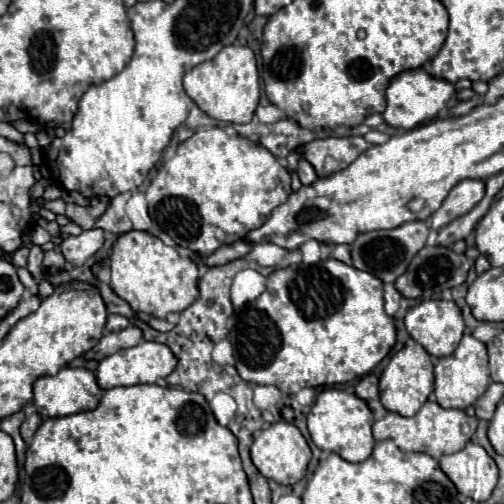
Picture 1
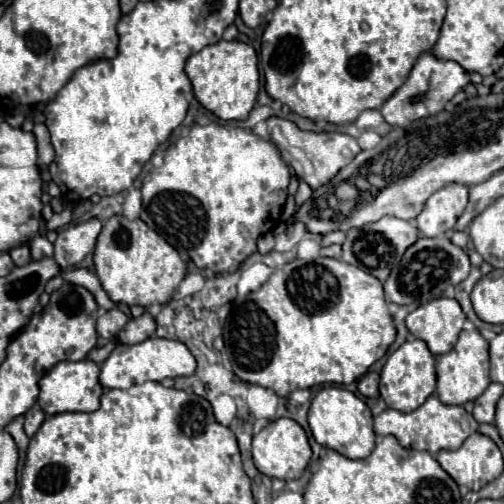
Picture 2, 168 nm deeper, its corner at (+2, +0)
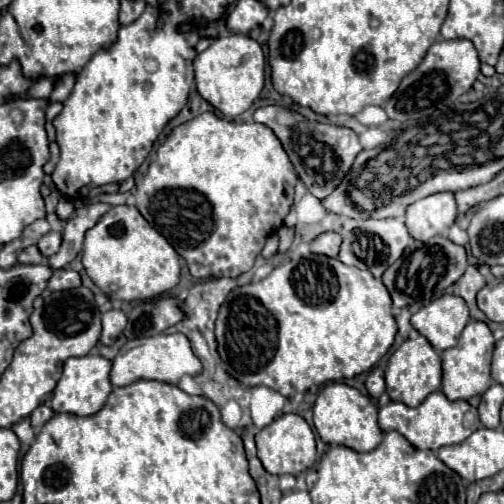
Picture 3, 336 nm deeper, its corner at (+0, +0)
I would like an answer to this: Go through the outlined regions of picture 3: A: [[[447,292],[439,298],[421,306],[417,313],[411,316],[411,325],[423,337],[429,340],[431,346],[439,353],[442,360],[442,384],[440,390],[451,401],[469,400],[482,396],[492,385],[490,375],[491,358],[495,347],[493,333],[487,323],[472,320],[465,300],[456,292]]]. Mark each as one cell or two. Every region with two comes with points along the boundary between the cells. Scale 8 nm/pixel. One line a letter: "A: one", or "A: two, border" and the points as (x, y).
A: two, border (470, 318), (457, 337), (456, 343), (439, 353)

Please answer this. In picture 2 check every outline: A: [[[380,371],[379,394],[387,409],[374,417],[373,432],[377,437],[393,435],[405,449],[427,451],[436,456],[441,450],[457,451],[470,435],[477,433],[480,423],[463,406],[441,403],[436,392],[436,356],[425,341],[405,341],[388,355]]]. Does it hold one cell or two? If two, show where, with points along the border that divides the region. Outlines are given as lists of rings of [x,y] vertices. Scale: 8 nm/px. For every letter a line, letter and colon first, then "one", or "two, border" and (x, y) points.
A: two, border (434, 395), (431, 394), (410, 412), (387, 408)

